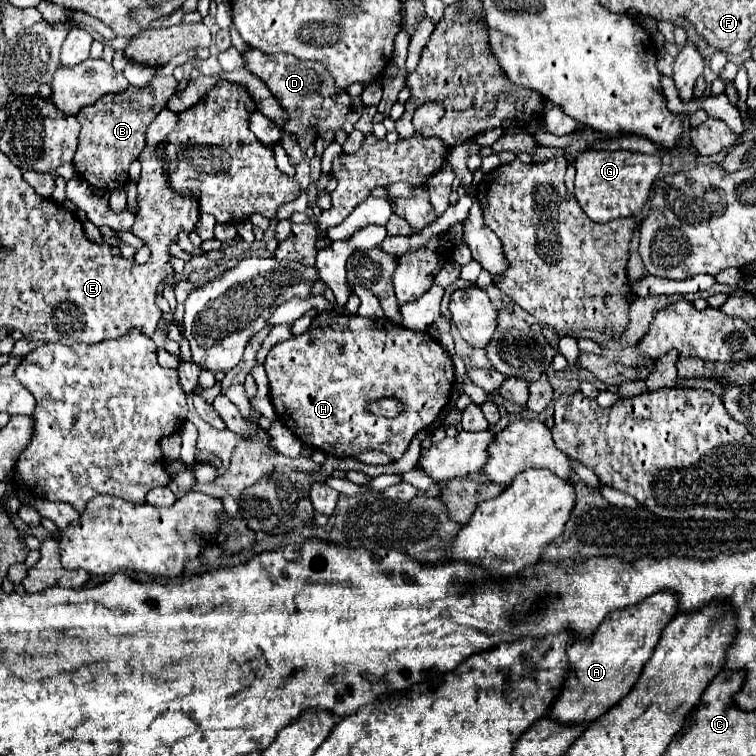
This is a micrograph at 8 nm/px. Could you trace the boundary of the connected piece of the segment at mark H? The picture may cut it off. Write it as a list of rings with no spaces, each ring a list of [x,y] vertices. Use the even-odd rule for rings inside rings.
[[[337,310],[319,312],[313,320],[313,326],[307,332],[275,344],[267,354],[263,366],[267,370],[269,396],[277,418],[303,444],[335,458],[347,458],[367,450],[379,450],[391,456],[393,460],[399,460],[409,448],[413,436],[439,418],[455,386],[455,370],[451,356],[431,334],[407,330],[405,326],[391,324],[391,320],[387,318],[367,320],[363,316],[341,314]],[[299,342],[309,342],[309,360],[307,350],[301,348]],[[379,398],[401,400],[403,412],[397,418],[381,418],[365,412],[365,406]]]

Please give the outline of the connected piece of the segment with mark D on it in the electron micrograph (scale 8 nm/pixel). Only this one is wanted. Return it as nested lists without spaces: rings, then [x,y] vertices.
[[[247,48],[243,58],[247,62],[247,70],[259,76],[269,86],[271,94],[279,100],[281,108],[289,112],[285,132],[293,132],[295,136],[309,130],[315,130],[317,134],[327,130],[343,130],[345,134],[353,132],[355,122],[361,118],[363,102],[361,98],[351,98],[345,90],[337,88],[323,64],[299,60],[291,54],[265,54],[255,48]]]

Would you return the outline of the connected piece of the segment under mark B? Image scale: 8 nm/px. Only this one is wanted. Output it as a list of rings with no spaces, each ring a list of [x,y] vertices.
[[[156,76],[149,86],[135,88],[129,86],[125,92],[103,96],[95,104],[81,108],[77,120],[81,122],[79,148],[75,152],[73,164],[77,174],[95,188],[115,190],[127,182],[127,170],[131,160],[135,160],[145,148],[145,130],[153,118],[165,108],[167,100],[176,92],[177,80],[173,76]]]

